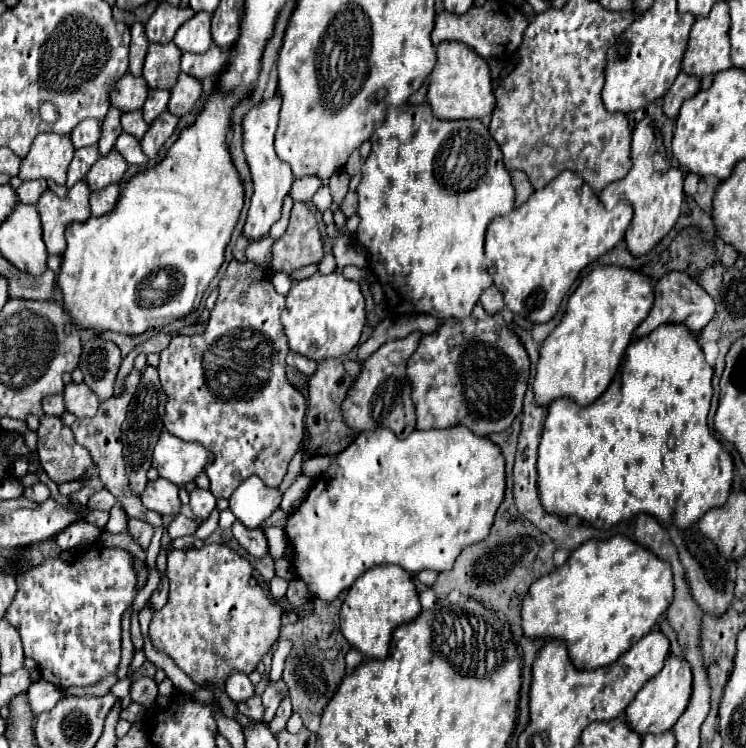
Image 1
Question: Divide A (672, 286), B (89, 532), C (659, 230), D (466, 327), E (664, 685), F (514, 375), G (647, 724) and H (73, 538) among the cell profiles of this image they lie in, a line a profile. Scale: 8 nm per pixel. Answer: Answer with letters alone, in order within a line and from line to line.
A
B H
C
D F
E G

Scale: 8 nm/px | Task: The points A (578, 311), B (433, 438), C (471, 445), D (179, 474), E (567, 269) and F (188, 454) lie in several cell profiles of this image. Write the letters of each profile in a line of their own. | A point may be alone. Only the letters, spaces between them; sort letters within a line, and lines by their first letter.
A
B C
D F
E

